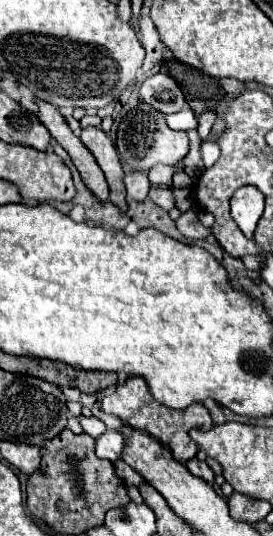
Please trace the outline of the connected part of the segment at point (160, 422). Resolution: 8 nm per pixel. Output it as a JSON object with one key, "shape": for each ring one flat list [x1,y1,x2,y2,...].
{"shape":[[129,377,123,385,119,385,119,387,115,389,115,393,107,395,107,397,103,399,103,409,105,409,107,413,117,415,123,423,127,423,127,425,131,425,131,427,135,427,135,429,143,429,143,431,147,431,149,435,153,435,157,441,161,441,163,445,167,445,167,447,171,449,173,457,175,457,177,461,181,461,181,463,187,463,189,459,193,459,193,457,197,455,197,445,195,445,195,443,191,441,191,437,189,437,189,429,193,429,193,427,197,427,197,429,201,429,201,427,203,427,203,429,211,429,211,427,213,427,211,415,209,415,209,411,207,411,201,403,191,405,191,407,187,407,185,411,169,409,169,407,157,403,157,401,151,397,151,393,149,393,149,389,147,389,147,383,145,383,145,379,141,379,141,377]]}

